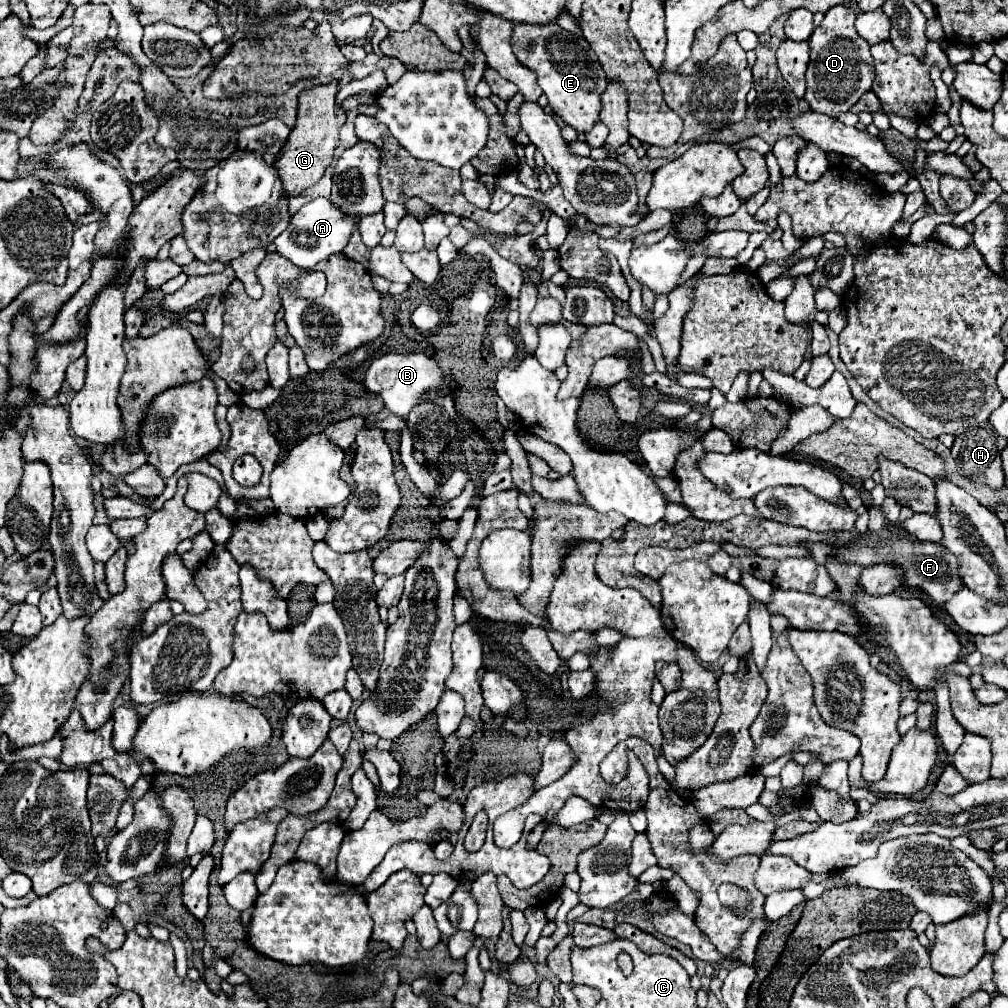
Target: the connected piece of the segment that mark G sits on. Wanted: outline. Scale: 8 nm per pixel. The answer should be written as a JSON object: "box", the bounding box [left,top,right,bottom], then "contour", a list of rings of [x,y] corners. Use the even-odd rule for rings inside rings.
{"box":[275,81,347,197],"contour":[[[331,81],[327,85],[317,85],[313,89],[305,89],[299,93],[297,125],[293,127],[293,131],[285,143],[285,149],[281,149],[281,153],[277,155],[277,161],[275,161],[275,167],[283,181],[285,197],[297,195],[303,189],[315,185],[333,161],[333,151],[339,143],[339,129],[347,119],[345,109],[335,103],[337,85],[339,85],[339,81]]]}

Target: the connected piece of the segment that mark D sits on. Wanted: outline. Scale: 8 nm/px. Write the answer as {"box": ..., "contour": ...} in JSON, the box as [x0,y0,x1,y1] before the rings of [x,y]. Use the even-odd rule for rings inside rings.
{"box":[805,5,875,117],"contour":[[[837,5],[825,13],[823,23],[813,31],[809,39],[811,59],[807,69],[807,95],[805,101],[817,113],[837,117],[843,111],[849,111],[863,93],[871,91],[875,71],[873,57],[869,53],[871,45],[861,39],[855,29],[857,11],[849,5]]]}

